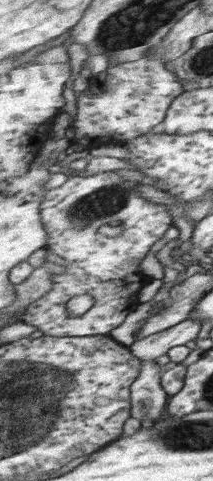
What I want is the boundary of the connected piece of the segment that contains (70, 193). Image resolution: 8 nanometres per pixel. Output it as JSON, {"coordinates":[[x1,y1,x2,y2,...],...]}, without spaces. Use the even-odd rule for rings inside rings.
{"coordinates":[[108,171,96,176,72,177,62,186,47,191,41,214,52,244,50,250,63,256,70,255,74,261,68,261,64,274,52,274,52,289,27,307,22,321,55,338,102,337,120,327,126,315,137,308,138,291,152,281,142,274,138,265,152,245,164,239,174,221,168,206,144,199,142,193,131,190,129,185,128,179,116,171],[104,197,108,199,106,207,102,203],[102,213,106,213,108,219,104,219],[96,218,102,218,104,225,122,224,120,234,102,237,98,227,92,227,98,223],[74,249,86,249,86,257,76,257],[77,295,91,295,95,305,84,315,72,317,67,304]]}

